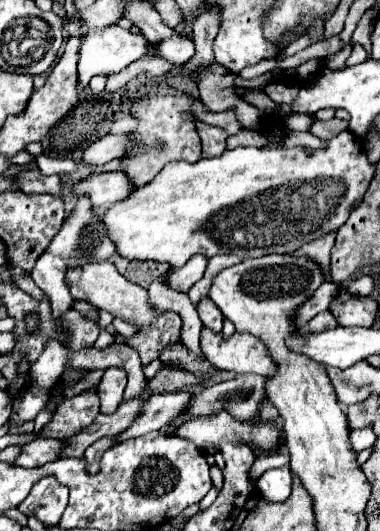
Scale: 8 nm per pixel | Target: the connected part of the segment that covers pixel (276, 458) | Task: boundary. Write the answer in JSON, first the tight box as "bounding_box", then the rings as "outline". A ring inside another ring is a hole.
{"bounding_box":[250,452,288,482],"outline":[[[278,452],[278,454],[266,454],[266,456],[258,456],[254,466],[250,468],[250,478],[252,482],[258,480],[266,470],[272,470],[272,468],[280,468],[288,464],[288,454],[286,452]]]}

